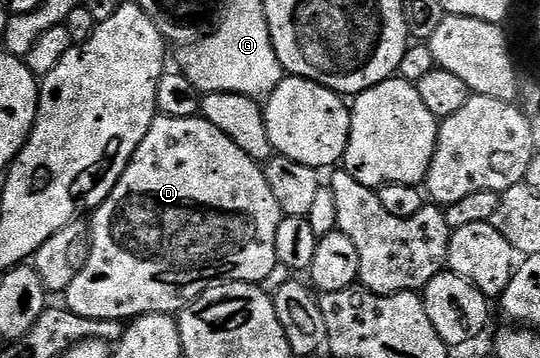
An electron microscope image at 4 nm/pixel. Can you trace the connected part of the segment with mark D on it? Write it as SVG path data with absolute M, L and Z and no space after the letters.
M158 115L152 121L150 131L146 131L146 139L134 151L126 171L122 171L122 179L110 191L107 199L91 214L90 244L88 258L74 283L70 283L66 294L66 308L69 313L78 315L82 319L95 321L119 321L127 323L137 317L145 317L151 313L179 314L180 310L187 309L196 298L201 297L207 289L217 283L246 283L247 285L260 285L278 269L274 238L278 235L278 223L281 219L278 199L274 199L274 191L270 191L270 183L266 183L262 165L246 155L242 148L228 138L213 123L204 116L174 119Z

